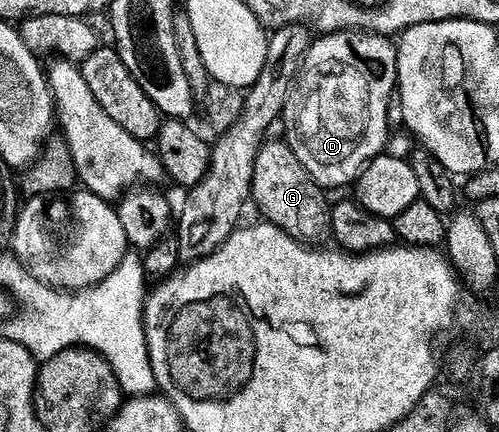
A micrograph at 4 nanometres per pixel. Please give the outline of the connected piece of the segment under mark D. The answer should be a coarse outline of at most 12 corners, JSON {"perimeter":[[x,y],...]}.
{"perimeter":[[320,35],[283,107],[320,188],[388,151],[399,49]]}

